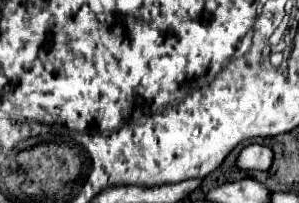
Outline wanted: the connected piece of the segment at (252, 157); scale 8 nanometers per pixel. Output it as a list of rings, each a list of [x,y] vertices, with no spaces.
[[[258,143],[244,147],[236,157],[236,167],[242,171],[268,171],[270,165],[272,165],[270,147]]]

